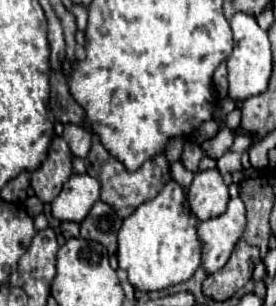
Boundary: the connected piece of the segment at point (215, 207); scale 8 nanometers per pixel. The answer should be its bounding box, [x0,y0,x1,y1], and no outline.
[188,168,228,222]

